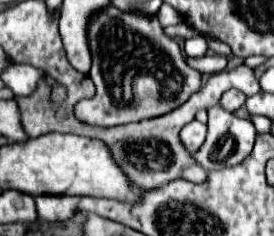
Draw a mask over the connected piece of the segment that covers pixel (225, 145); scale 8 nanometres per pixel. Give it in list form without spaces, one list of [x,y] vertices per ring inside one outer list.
[[[213,105],[207,109],[209,113],[209,131],[207,131],[207,139],[205,143],[201,145],[201,149],[193,155],[195,161],[207,169],[207,171],[213,171],[213,169],[225,169],[225,167],[231,167],[231,165],[237,165],[241,163],[253,149],[253,143],[255,143],[255,137],[257,137],[257,131],[253,127],[251,121],[247,119],[241,119],[237,117],[235,113],[231,111],[225,111],[221,109],[219,105]]]

